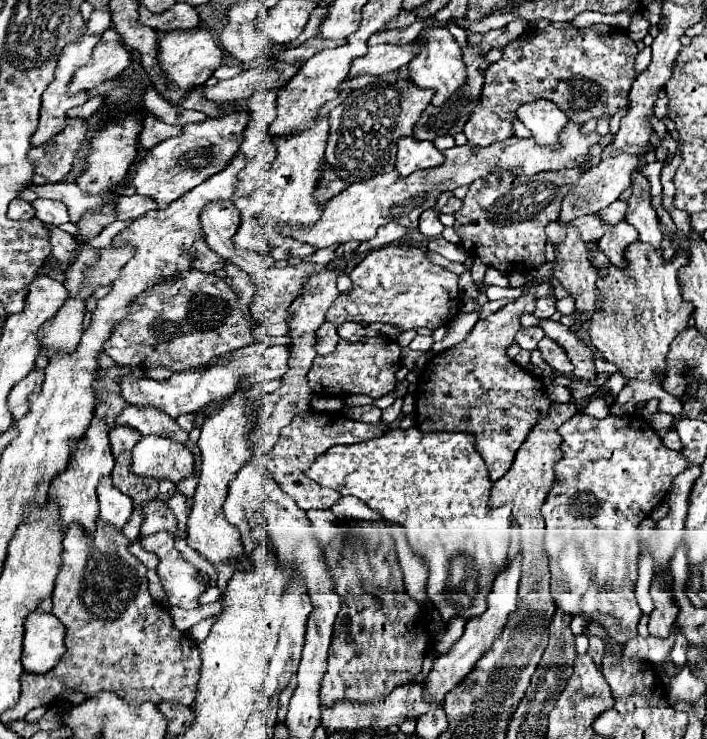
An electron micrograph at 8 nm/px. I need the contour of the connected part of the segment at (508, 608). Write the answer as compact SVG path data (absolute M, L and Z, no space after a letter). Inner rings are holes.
M520 549L516 551L516 557L514 561L509 562L508 569L504 569L496 581L494 581L494 587L488 595L488 609L476 617L476 619L470 619L466 623L466 631L464 635L450 647L450 651L446 655L440 655L434 665L432 665L432 671L426 675L424 679L424 695L426 699L430 699L430 703L434 705L442 705L444 703L444 697L446 693L450 693L456 685L462 683L462 679L474 669L476 661L492 647L492 643L500 637L502 633L502 627L508 619L508 613L512 613L516 607L518 607L518 581L520 581L520 569L522 563L522 553Z

